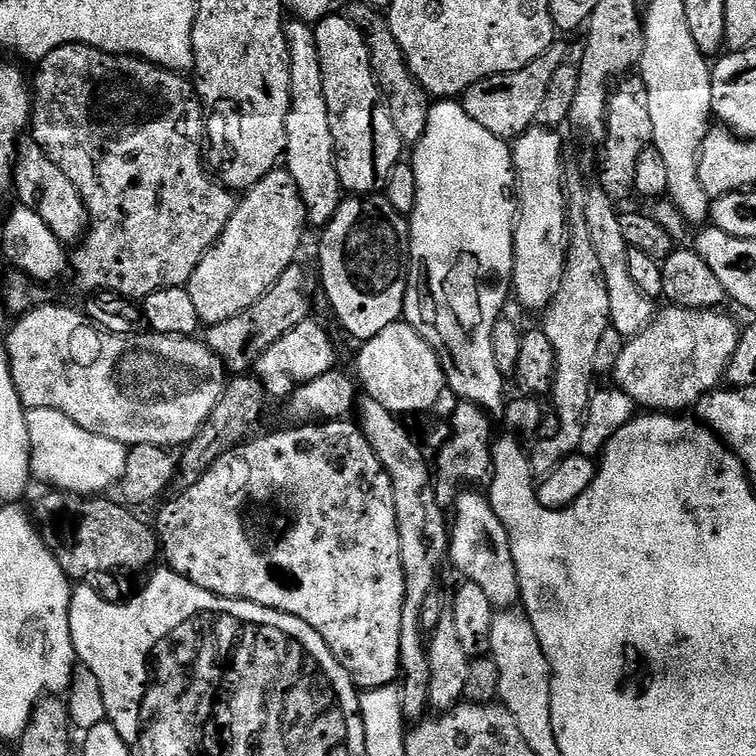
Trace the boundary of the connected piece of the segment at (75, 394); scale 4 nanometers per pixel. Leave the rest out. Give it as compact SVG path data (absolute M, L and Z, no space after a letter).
M45 302L33 308L32 311L23 313L17 320L20 321L13 326L12 333L9 334L8 341L6 341L6 347L8 349L8 368L12 371L18 398L24 403L25 409L58 410L62 414L66 414L66 418L78 422L78 426L82 426L82 430L90 430L90 434L98 434L102 438L122 442L125 446L149 444L167 450L176 450L188 445L195 438L198 430L202 430L202 426L208 422L210 414L214 414L214 408L218 406L218 402L224 396L225 366L220 360L220 355L209 350L203 339L190 336L167 336L151 330L144 330L139 334L112 333L97 327L83 311L75 312L72 308L59 308L58 305L51 304L51 302Z

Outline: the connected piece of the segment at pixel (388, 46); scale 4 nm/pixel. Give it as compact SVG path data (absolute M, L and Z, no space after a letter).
M360 2L346 8L346 15L348 21L364 34L372 63L372 73L380 86L382 103L388 109L388 117L394 122L394 130L398 130L401 141L405 145L415 146L426 134L426 118L432 109L428 91L414 78L402 54L402 46L398 46L398 38L394 38L394 30L390 30L383 11L370 7L367 2Z

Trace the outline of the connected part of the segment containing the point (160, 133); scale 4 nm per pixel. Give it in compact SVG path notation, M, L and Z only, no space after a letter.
M67 44L58 46L46 58L35 65L36 77L30 80L32 93L32 118L30 121L30 136L46 150L46 154L74 182L78 194L82 194L82 202L88 211L90 227L82 241L84 248L77 247L70 256L70 268L76 271L76 284L85 294L97 292L116 292L129 298L143 298L154 294L163 288L178 288L187 285L190 274L202 262L202 258L216 239L226 230L226 224L236 210L237 197L225 188L219 180L213 178L206 167L206 133L204 130L204 106L196 94L196 85L187 75L172 72L157 64L144 60L141 56L119 56L117 52L103 52L85 44Z

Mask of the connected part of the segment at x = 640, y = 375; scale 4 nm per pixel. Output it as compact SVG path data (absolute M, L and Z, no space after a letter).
M675 306L665 309L661 316L659 313L651 324L647 324L637 336L631 337L621 347L618 362L610 376L611 379L616 379L613 380L615 387L632 396L641 409L655 410L660 414L680 414L699 404L706 393L715 392L721 387L720 379L725 379L728 364L740 345L742 328L741 325L736 325L735 318L727 316L724 310Z

